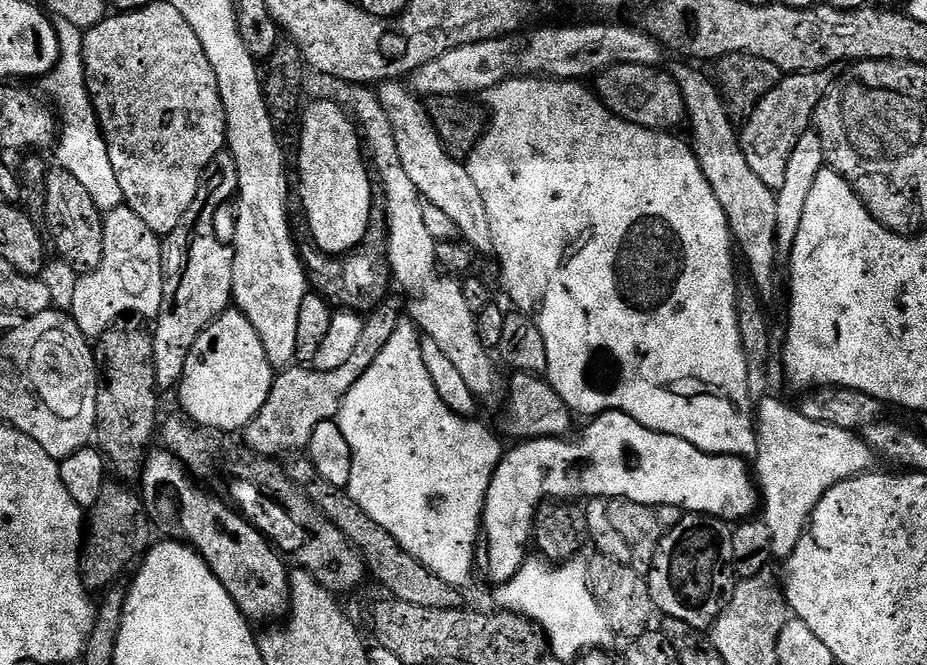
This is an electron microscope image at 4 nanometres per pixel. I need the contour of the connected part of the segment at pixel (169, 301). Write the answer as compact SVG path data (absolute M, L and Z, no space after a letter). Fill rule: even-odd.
M219 152L206 166L198 194L186 210L178 230L166 237L164 250L164 297L162 310L154 320L154 374L157 389L175 389L186 370L186 358L194 342L233 303L232 279L234 258L232 248L220 241L216 233L216 211L239 193L238 166L231 152Z

